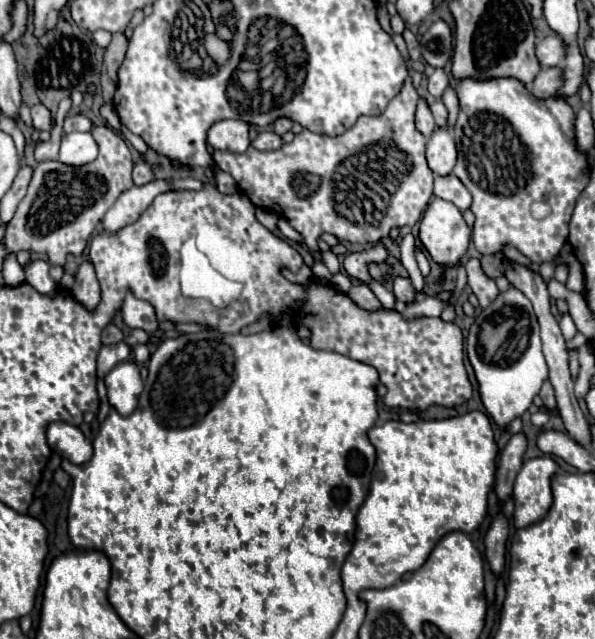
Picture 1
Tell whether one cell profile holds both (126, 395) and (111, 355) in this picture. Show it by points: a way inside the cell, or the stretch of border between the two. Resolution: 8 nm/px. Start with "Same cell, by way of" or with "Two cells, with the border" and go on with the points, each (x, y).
Two cells, with the border (104, 379), (116, 365), (131, 358)

